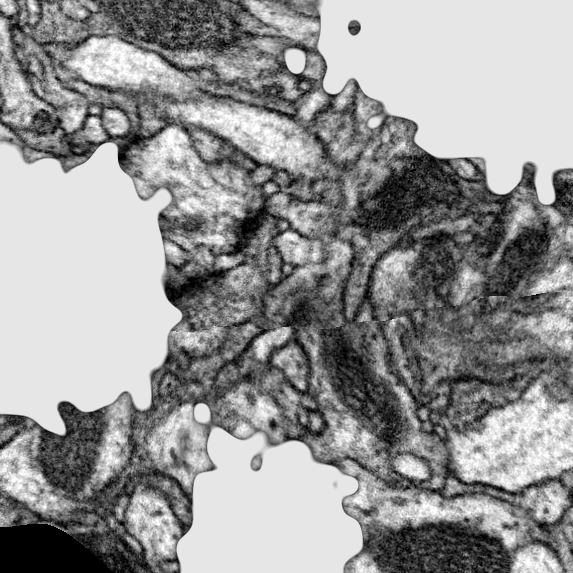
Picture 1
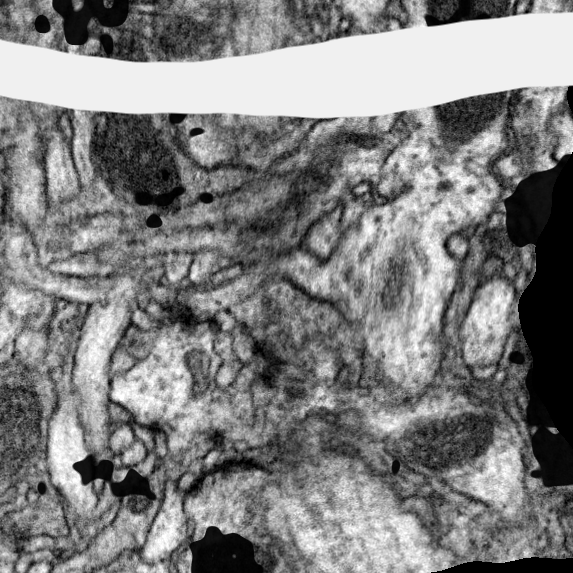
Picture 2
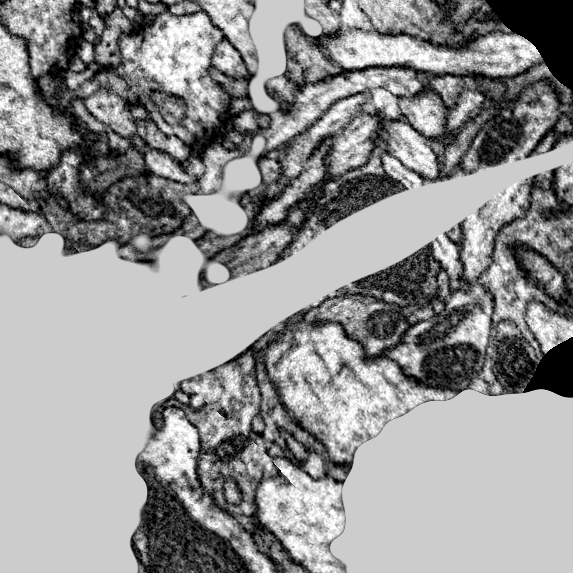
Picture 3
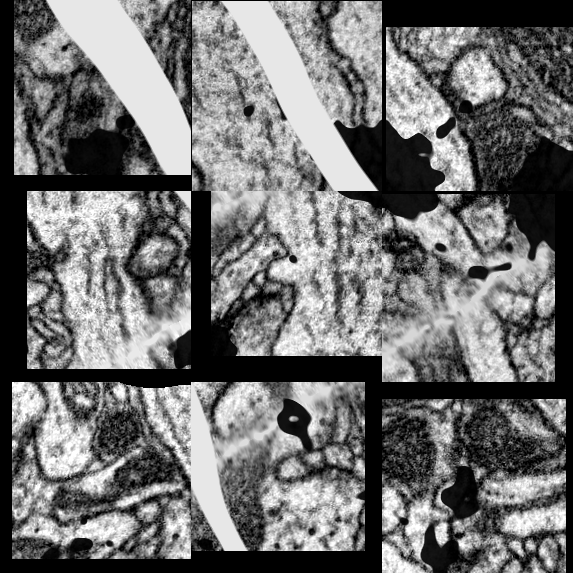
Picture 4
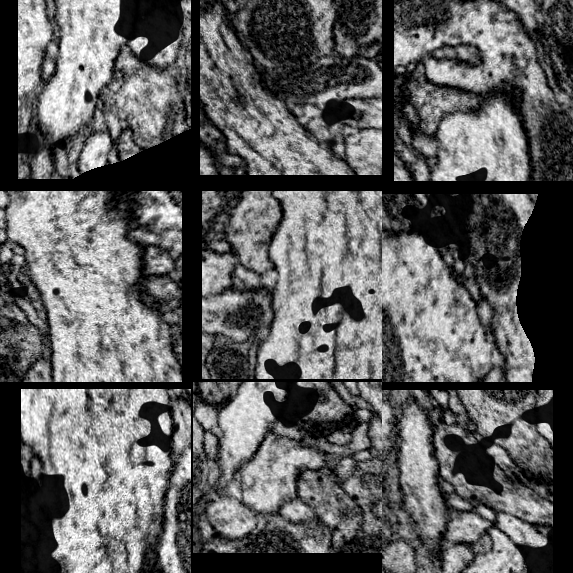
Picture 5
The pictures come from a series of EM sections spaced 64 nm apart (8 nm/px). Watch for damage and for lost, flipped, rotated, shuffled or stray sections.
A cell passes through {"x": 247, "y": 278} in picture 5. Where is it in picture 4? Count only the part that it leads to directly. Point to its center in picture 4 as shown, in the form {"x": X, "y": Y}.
{"x": 149, "y": 512}

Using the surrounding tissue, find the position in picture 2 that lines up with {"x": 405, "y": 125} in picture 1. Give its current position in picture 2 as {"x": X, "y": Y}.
{"x": 80, "y": 190}

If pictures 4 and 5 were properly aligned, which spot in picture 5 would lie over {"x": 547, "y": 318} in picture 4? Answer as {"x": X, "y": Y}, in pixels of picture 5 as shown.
{"x": 497, "y": 504}

